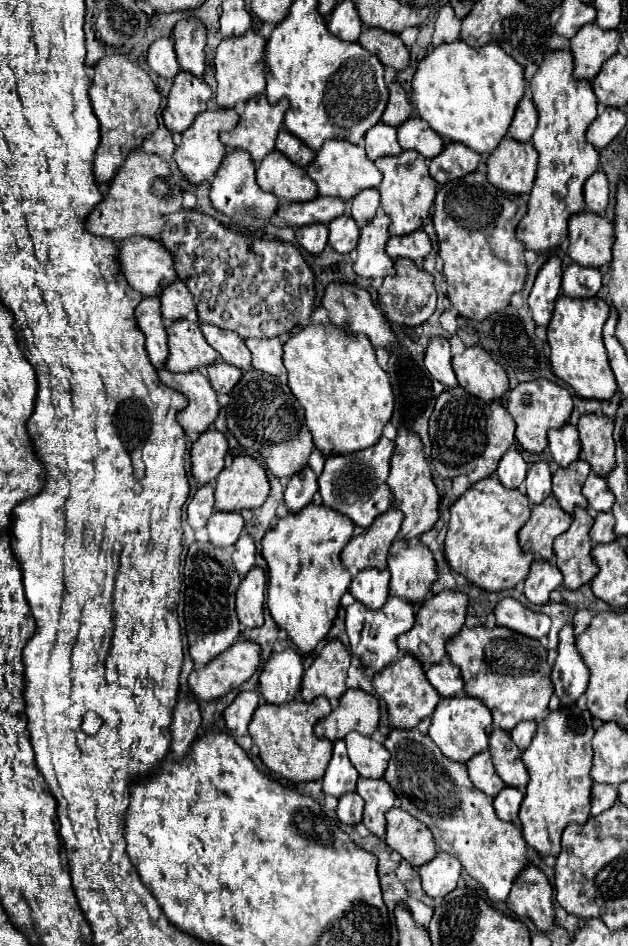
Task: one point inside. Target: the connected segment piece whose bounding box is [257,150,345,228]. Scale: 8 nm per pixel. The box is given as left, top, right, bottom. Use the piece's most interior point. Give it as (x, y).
(277, 174)

